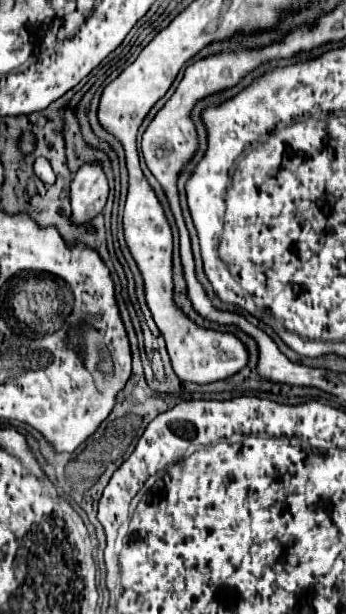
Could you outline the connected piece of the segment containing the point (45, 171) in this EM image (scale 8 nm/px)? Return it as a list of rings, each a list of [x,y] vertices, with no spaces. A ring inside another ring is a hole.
[[[37,157],[33,167],[35,167],[37,177],[39,177],[43,183],[53,183],[53,181],[55,181],[55,173],[53,173],[53,169],[51,169],[51,165],[49,165],[49,161],[47,161],[47,159]]]

